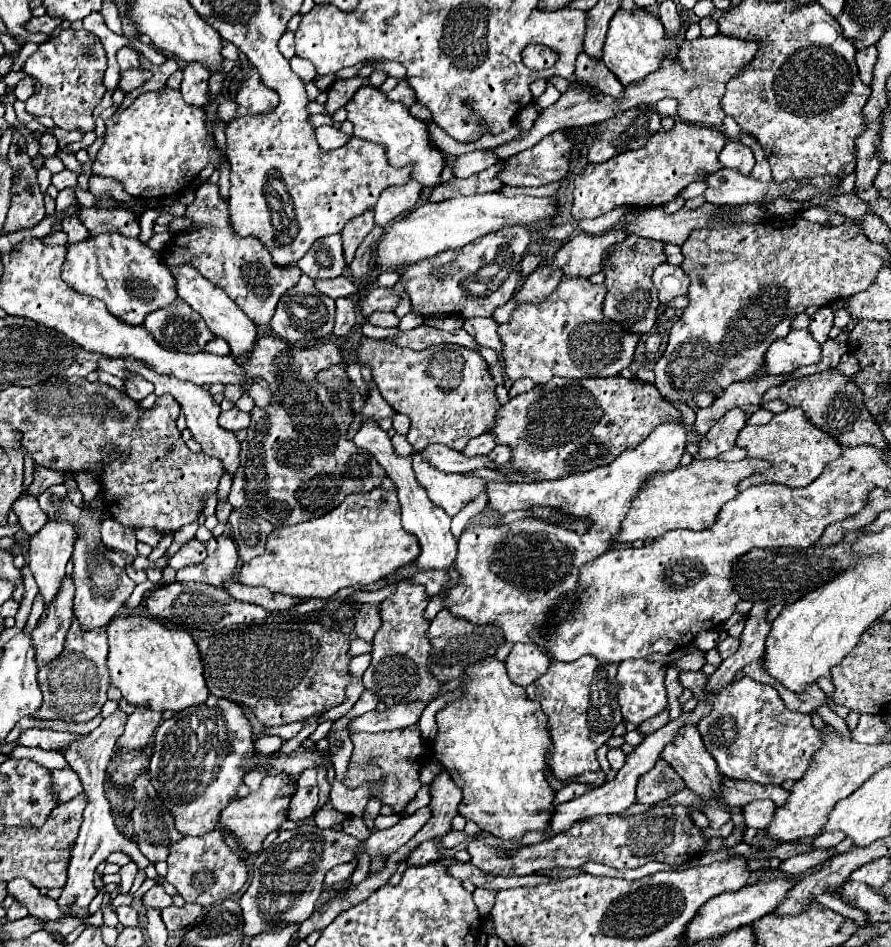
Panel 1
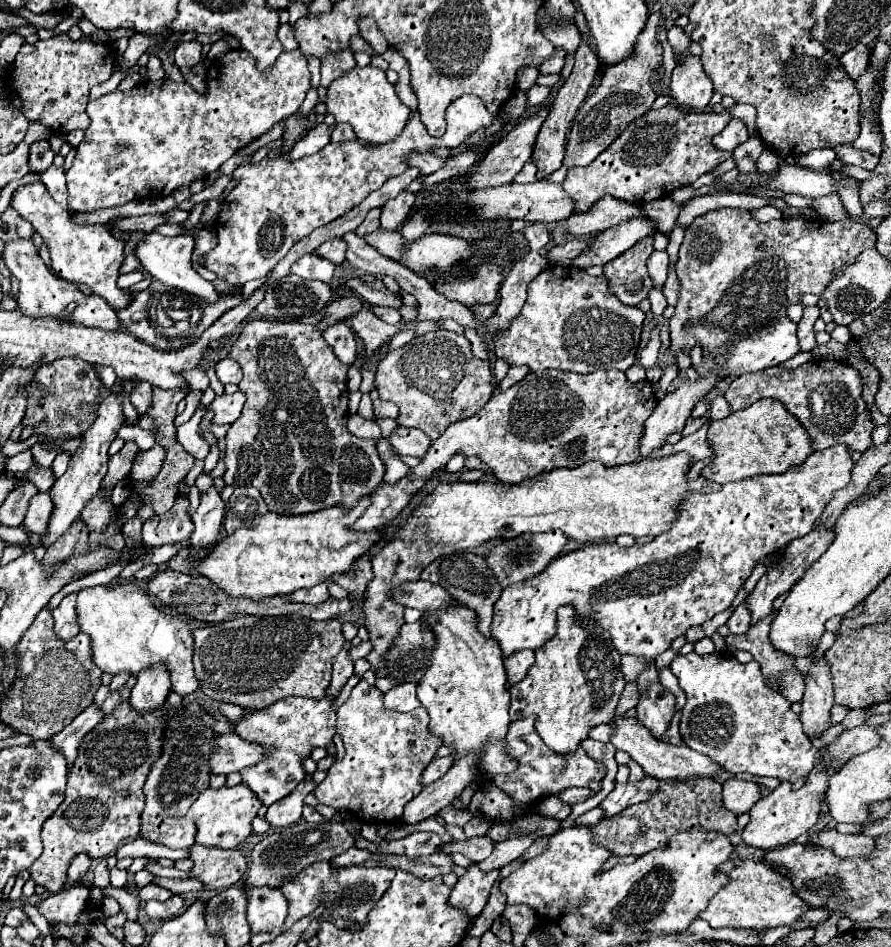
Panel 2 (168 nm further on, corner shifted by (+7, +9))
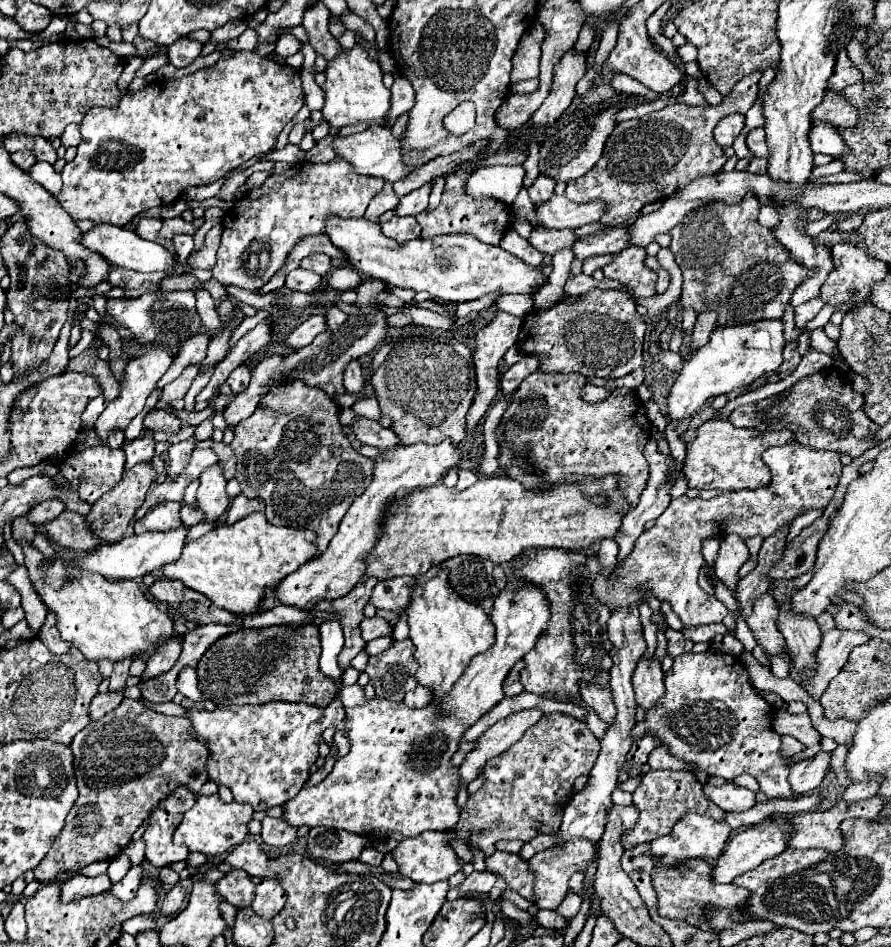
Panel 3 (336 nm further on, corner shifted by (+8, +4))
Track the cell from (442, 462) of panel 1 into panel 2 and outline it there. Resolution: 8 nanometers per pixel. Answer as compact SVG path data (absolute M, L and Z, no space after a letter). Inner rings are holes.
M397 427L385 439L391 443L391 447L399 455L413 455L413 457L425 455L427 447L431 443L431 439L427 435L423 435L423 431L419 431L419 429L407 429L407 427Z

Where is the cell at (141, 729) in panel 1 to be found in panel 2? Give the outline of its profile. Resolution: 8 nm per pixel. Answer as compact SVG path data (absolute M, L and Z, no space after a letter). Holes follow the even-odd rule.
M155 663L137 673L137 683L131 689L131 705L137 711L151 711L165 703L171 689L169 669L165 663Z

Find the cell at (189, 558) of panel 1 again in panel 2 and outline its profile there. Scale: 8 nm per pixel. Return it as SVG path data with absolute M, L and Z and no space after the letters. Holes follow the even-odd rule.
M177 495L175 505L161 515L153 515L143 523L141 539L143 543L175 543L189 539L191 535L191 517L189 517L189 501Z

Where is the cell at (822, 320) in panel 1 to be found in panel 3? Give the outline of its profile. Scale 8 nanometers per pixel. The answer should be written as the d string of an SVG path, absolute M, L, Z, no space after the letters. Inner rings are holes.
M792 340L792 342L786 346L786 350L784 350L784 362L782 362L782 366L780 366L776 372L780 374L780 378L786 378L786 376L790 376L790 374L796 370L798 364L800 364L798 340Z

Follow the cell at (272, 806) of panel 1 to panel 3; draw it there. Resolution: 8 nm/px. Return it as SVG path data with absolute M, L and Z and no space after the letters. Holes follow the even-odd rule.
M218 794L198 796L196 804L186 812L184 820L180 822L178 830L174 832L174 842L186 844L188 850L202 852L206 856L224 854L224 852L232 850L234 846L238 846L240 842L246 840L248 822L252 820L252 814L254 814L254 810L250 808L250 804L238 804L238 802L226 804L218 798Z

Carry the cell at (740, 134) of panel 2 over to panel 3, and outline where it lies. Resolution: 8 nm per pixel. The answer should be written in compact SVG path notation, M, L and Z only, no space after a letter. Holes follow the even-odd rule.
M730 114L724 120L720 120L718 126L714 128L714 140L722 148L730 148L734 140L740 136L742 128L744 128L744 114Z

